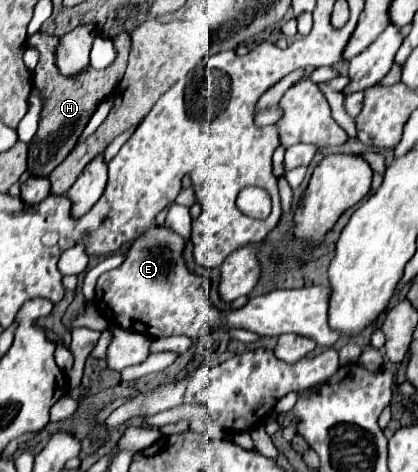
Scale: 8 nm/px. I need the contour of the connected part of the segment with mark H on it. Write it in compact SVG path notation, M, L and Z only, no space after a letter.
M38 32L28 40L28 44L40 52L40 62L34 70L34 84L36 84L36 88L40 88L40 92L44 96L44 110L40 116L40 126L30 142L30 152L28 152L28 172L32 176L48 176L70 154L70 150L76 146L84 126L88 124L88 120L92 118L96 108L106 98L110 98L112 90L122 80L126 62L128 62L128 52L130 52L130 34L122 32L112 42L114 42L114 50L116 50L116 60L108 68L94 70L88 66L76 76L64 76L64 74L60 74L60 70L56 66L58 38Z

